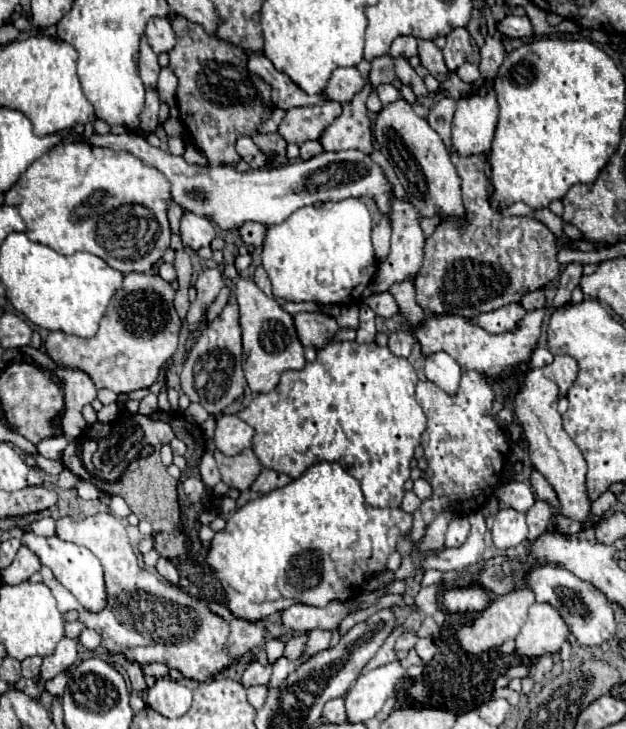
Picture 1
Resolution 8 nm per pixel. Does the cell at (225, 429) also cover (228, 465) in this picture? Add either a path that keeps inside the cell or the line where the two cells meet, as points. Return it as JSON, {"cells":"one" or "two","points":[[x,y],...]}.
{"cells":"two","points":[[213,439],[216,448],[226,456],[236,456],[236,454],[241,454],[244,450],[246,450],[246,448],[251,448]]}

